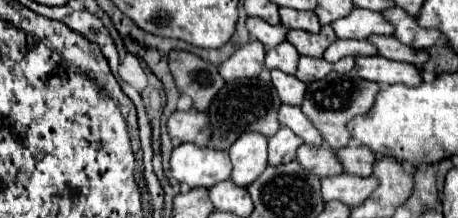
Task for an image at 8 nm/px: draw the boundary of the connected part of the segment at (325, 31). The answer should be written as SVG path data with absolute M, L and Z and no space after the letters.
M324 25L320 29L320 33L316 33L316 35L312 35L308 31L294 31L292 29L286 33L286 41L292 43L300 55L322 57L322 53L330 45L330 33L332 33L332 41L334 41L336 35L334 35L334 31L330 31L330 25Z

